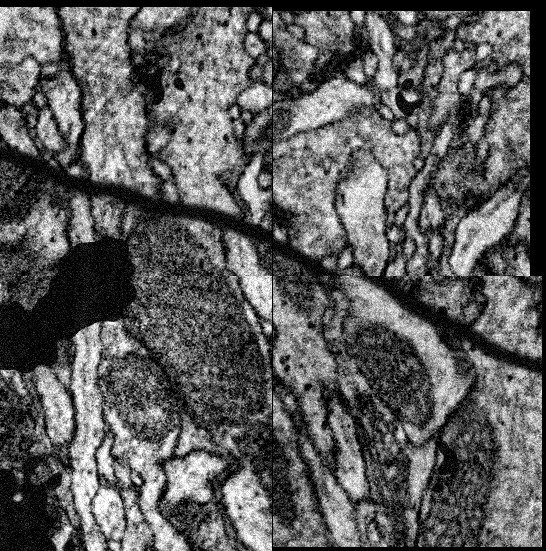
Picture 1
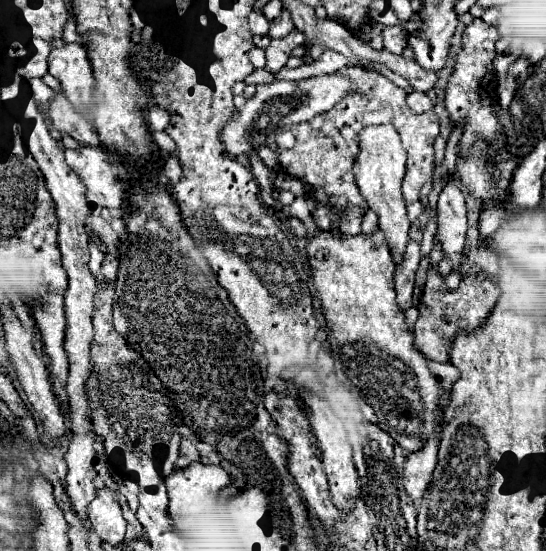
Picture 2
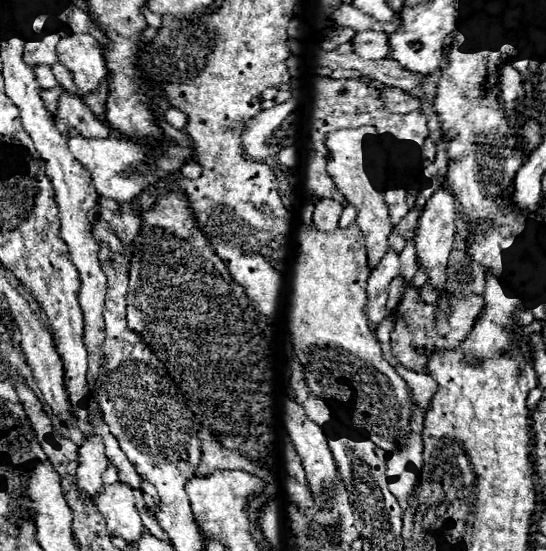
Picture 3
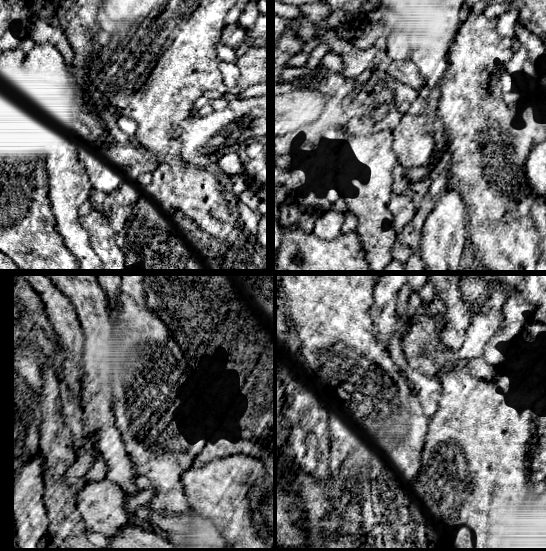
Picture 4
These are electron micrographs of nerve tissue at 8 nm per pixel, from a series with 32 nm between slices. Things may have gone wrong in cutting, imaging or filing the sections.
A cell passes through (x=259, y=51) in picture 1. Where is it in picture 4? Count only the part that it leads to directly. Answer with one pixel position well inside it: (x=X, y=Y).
(x=234, y=35)

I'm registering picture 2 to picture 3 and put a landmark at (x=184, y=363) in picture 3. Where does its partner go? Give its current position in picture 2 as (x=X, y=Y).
(x=173, y=363)

